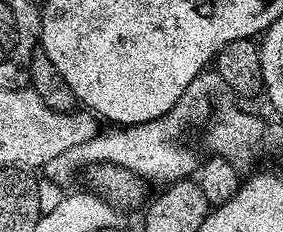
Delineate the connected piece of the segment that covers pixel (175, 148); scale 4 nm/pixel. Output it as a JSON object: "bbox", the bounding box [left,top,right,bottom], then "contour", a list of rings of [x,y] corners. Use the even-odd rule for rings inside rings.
{"bbox":[45,74,217,185],"contour":[[[201,74],[191,82],[189,89],[185,89],[185,93],[168,115],[163,115],[160,119],[154,119],[148,123],[127,125],[122,129],[107,129],[111,131],[104,130],[85,145],[77,145],[53,157],[45,168],[46,178],[52,179],[55,183],[67,185],[70,184],[71,174],[78,167],[87,169],[92,165],[120,167],[138,175],[140,179],[151,185],[154,183],[166,185],[176,183],[178,179],[192,178],[201,166],[201,159],[200,156],[195,156],[179,138],[182,137],[183,130],[190,125],[191,119],[199,119],[206,113],[206,95],[210,93],[214,83],[217,83],[214,74]]]}

